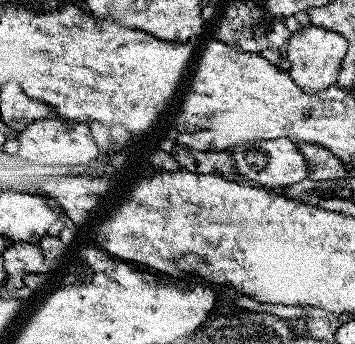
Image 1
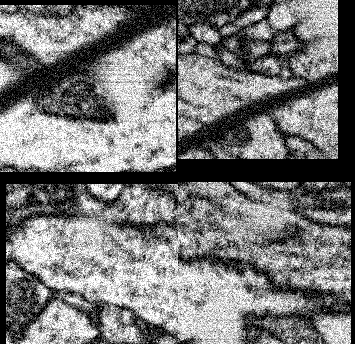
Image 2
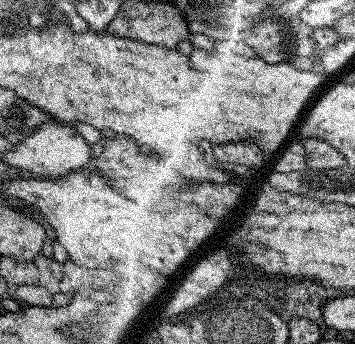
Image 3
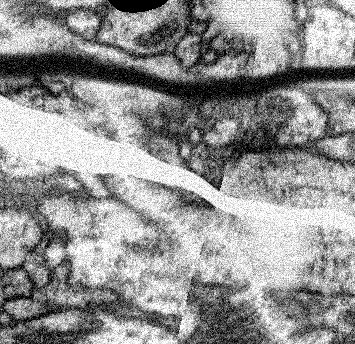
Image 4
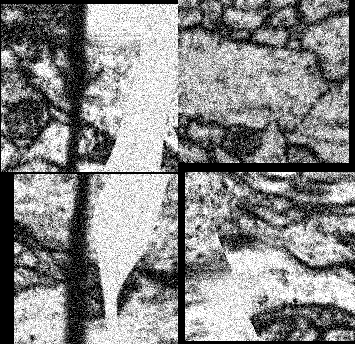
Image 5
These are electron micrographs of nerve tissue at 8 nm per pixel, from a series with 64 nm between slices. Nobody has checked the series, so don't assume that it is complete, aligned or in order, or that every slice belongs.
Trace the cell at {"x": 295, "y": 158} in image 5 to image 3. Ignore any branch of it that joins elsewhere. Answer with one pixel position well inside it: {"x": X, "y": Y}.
{"x": 321, "y": 155}

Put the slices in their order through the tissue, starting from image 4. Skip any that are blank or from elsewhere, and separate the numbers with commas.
4, 1, 3, 2, 5

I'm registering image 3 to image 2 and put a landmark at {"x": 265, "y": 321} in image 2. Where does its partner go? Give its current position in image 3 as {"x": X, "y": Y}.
{"x": 260, "y": 297}

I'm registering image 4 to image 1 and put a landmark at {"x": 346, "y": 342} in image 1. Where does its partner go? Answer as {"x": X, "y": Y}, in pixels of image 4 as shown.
{"x": 345, "y": 325}

